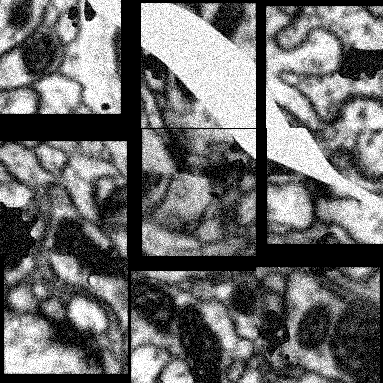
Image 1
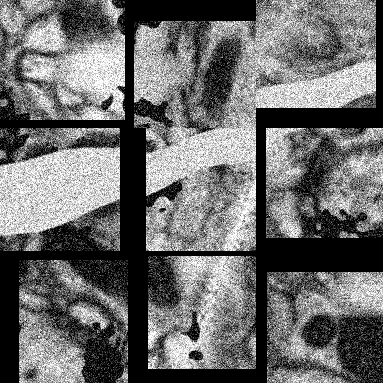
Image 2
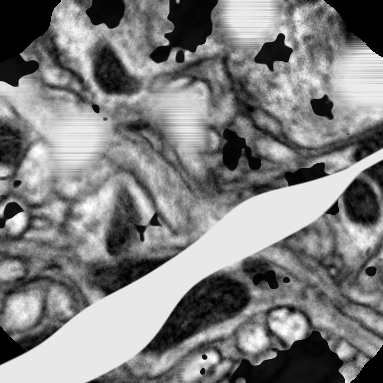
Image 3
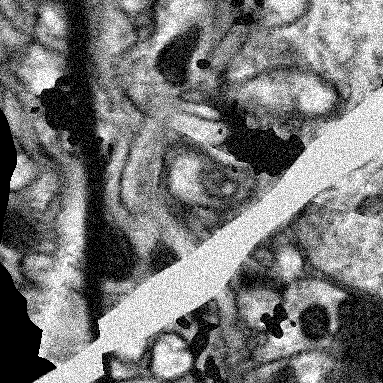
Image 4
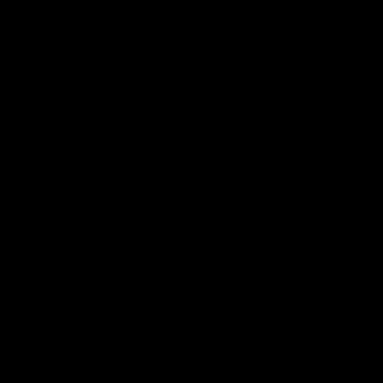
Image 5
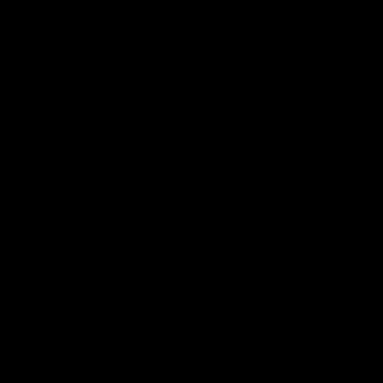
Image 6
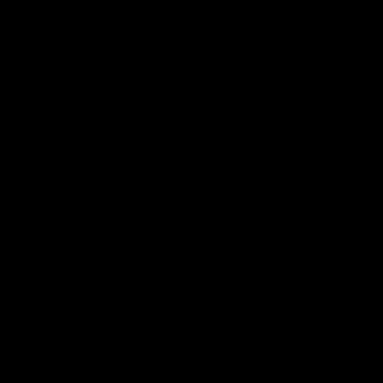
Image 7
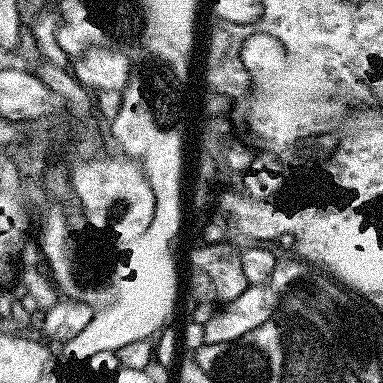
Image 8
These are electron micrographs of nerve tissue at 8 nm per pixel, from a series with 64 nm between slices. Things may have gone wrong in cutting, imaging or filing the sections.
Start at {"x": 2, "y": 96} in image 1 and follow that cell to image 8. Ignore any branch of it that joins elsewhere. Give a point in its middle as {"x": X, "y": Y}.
{"x": 16, "y": 94}

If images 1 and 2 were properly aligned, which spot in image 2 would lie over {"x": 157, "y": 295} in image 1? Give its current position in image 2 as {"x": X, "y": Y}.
{"x": 167, "y": 269}

